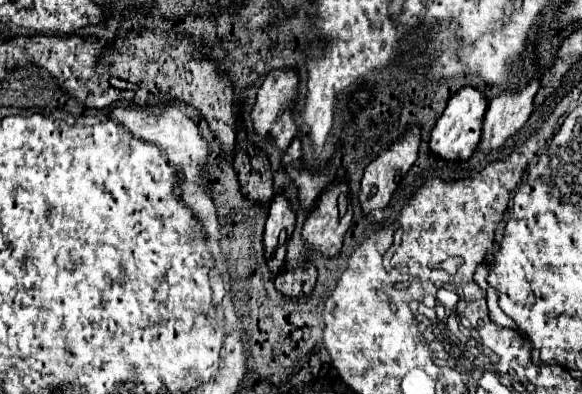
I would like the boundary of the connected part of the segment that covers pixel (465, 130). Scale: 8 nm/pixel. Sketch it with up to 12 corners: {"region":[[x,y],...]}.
{"region":[[472,86],[448,100],[430,140],[446,160],[468,160],[488,100]]}

